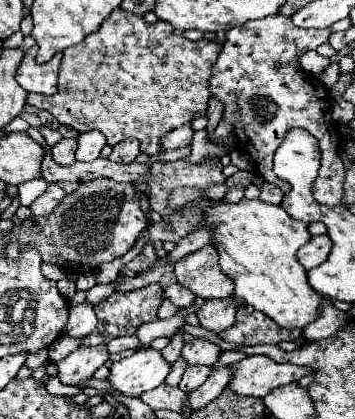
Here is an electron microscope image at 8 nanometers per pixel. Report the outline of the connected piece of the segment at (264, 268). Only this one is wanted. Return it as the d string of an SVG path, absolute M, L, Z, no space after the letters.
M220 199L212 201L212 205L204 209L204 221L198 229L202 227L208 227L212 231L210 243L216 245L220 269L234 281L234 295L240 297L246 305L252 305L256 311L268 315L286 329L304 329L318 317L318 307L324 297L308 285L306 269L296 259L296 251L310 241L310 233L306 229L308 225L304 221L292 219L280 205L262 203L262 199L240 199L238 203L228 203Z

